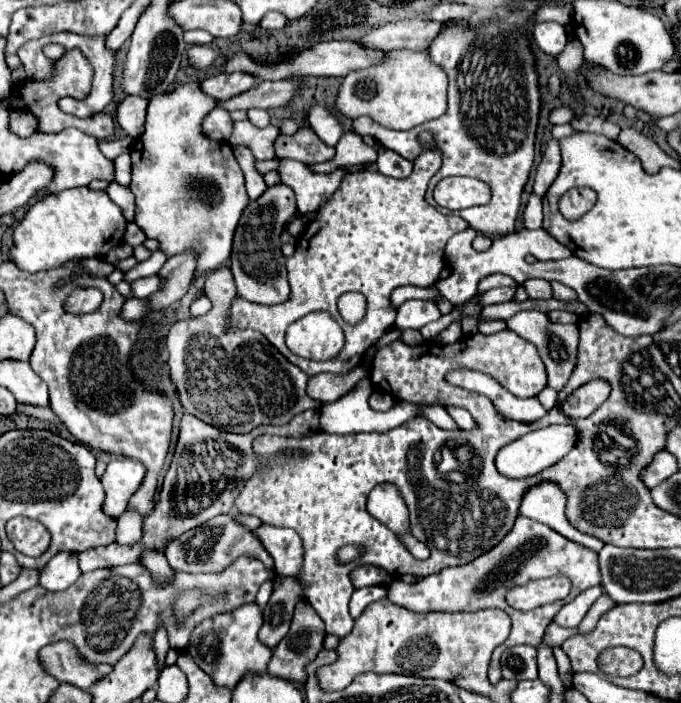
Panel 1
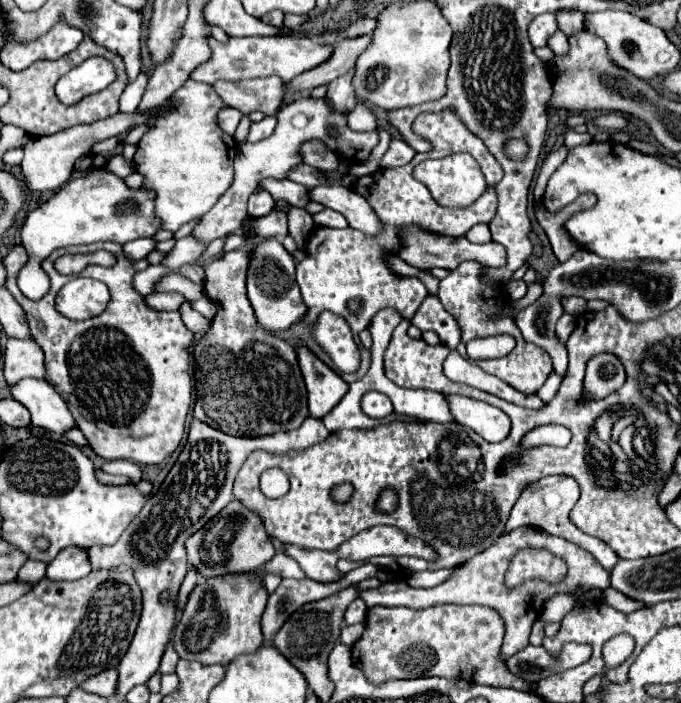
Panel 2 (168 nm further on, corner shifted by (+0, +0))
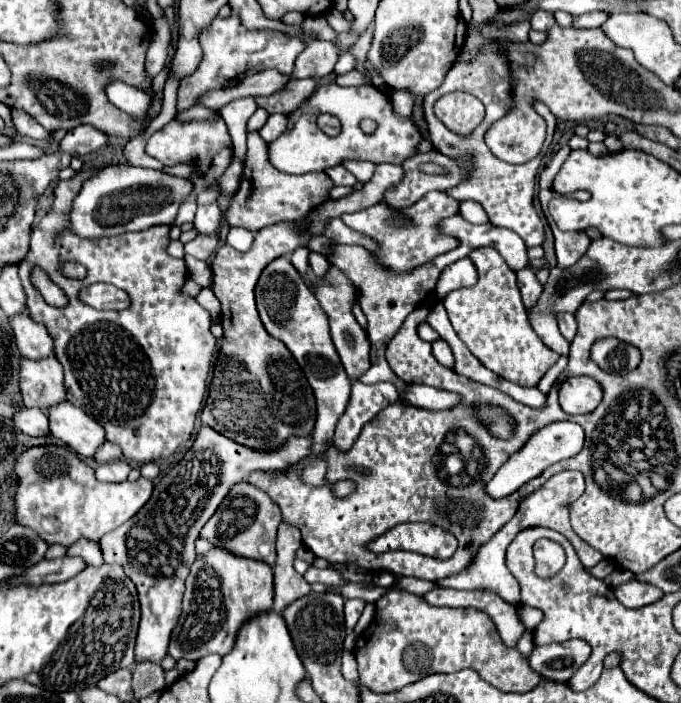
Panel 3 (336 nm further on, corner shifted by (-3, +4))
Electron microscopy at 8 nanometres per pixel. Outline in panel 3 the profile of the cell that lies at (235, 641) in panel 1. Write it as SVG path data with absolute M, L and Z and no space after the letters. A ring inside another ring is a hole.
M212 548L204 558L198 558L192 564L186 578L184 610L172 630L168 654L174 660L200 660L208 654L226 656L236 644L238 628L242 628L246 620L272 610L272 598L272 568L268 564L234 556L222 548Z

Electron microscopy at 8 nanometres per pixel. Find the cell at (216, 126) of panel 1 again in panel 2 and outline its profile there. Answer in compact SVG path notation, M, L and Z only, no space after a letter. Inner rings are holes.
M225 106L225 108L219 112L217 122L219 122L219 128L221 128L225 134L231 134L231 136L233 136L241 118L243 118L243 112L241 112L241 110Z

